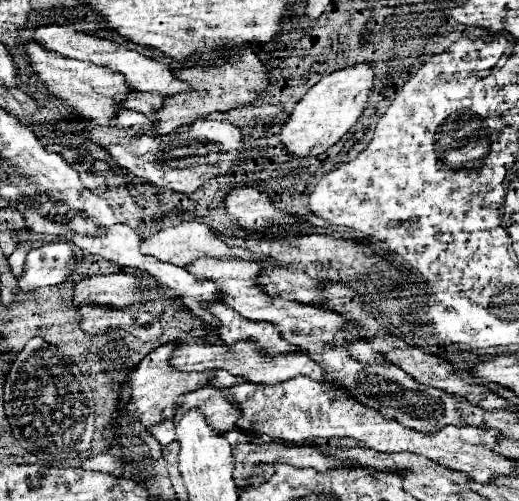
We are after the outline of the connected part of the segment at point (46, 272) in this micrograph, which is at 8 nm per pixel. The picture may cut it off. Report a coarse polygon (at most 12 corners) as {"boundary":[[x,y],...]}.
{"boundary":[[70,241],[30,251],[22,291],[64,283],[76,269]]}

